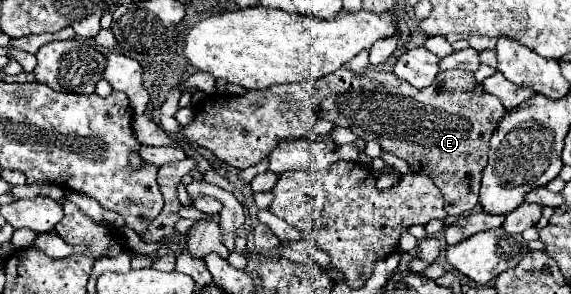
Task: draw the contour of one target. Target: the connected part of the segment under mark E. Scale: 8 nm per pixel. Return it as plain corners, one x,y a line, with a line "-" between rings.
342,66
340,70
328,74
326,78
306,82
304,86
312,98
318,118
348,128
362,140
378,142
382,150
388,150
398,158
406,160
412,170
436,178
436,186
444,194
444,210
448,216
458,218
464,212
472,212
478,206
480,174
488,162
488,140
496,130
500,118
506,114
506,110
504,106
500,106
500,100
496,96
482,92
482,84
474,80
472,72
464,70
440,72
428,88
420,90
396,78
392,72
368,68
366,72
356,74

